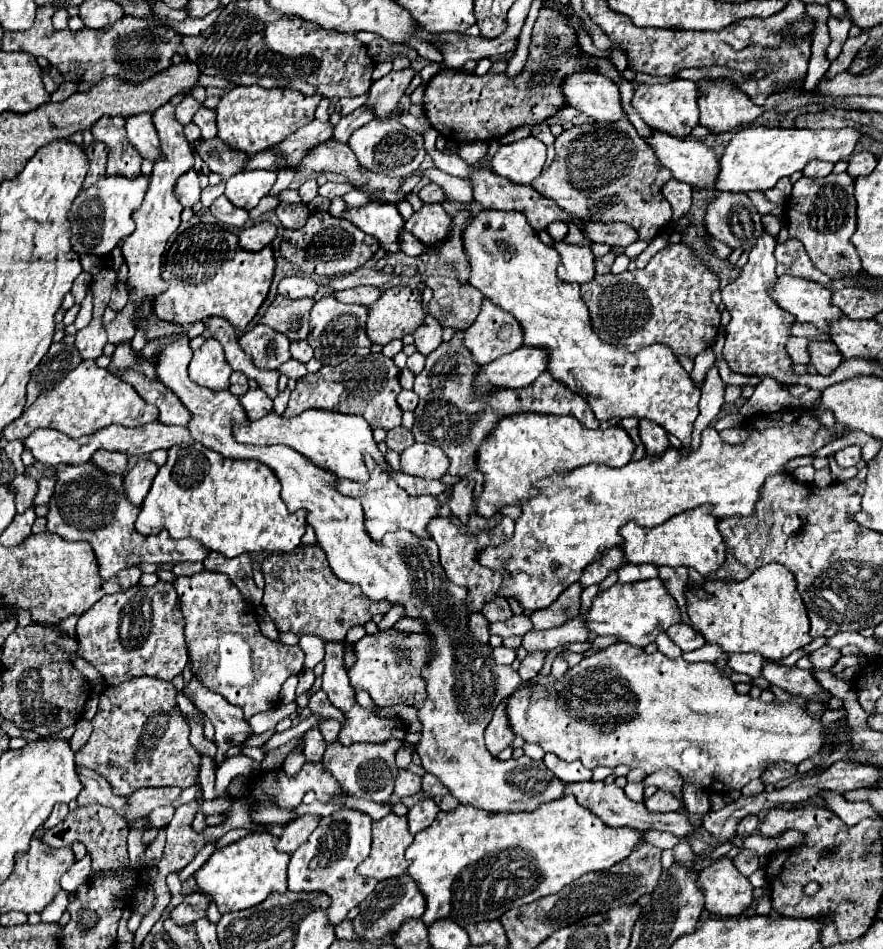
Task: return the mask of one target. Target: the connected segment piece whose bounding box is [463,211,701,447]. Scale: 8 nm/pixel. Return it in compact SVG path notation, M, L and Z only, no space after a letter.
M483 211L467 225L463 243L471 263L469 283L477 287L485 295L485 299L489 299L493 305L499 305L503 311L511 313L519 321L519 325L523 327L523 345L543 347L549 353L547 371L551 373L551 377L555 381L563 381L569 391L581 393L587 399L597 421L603 423L613 417L649 419L661 425L667 433L675 435L683 443L683 447L691 445L693 423L699 415L701 389L693 385L689 373L679 365L677 357L665 345L649 345L645 349L637 349L637 353L625 353L625 349L613 349L613 345L601 341L591 327L587 305L579 295L579 285L565 283L557 277L559 253L535 235L521 213Z

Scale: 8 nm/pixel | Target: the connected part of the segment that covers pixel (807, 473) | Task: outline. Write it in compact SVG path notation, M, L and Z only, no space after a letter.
M812 465L798 467L792 473L793 477L801 483L812 482L814 474L815 469Z

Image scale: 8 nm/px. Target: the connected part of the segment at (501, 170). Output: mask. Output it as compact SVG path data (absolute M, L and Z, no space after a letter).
M535 137L501 145L491 161L493 171L513 183L529 185L545 165L545 149L547 147Z

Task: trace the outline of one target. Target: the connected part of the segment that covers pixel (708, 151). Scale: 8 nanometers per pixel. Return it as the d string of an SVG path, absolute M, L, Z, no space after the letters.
M657 129L651 131L647 143L675 179L713 189L719 165L711 147L695 139L677 139L667 133L659 133Z

